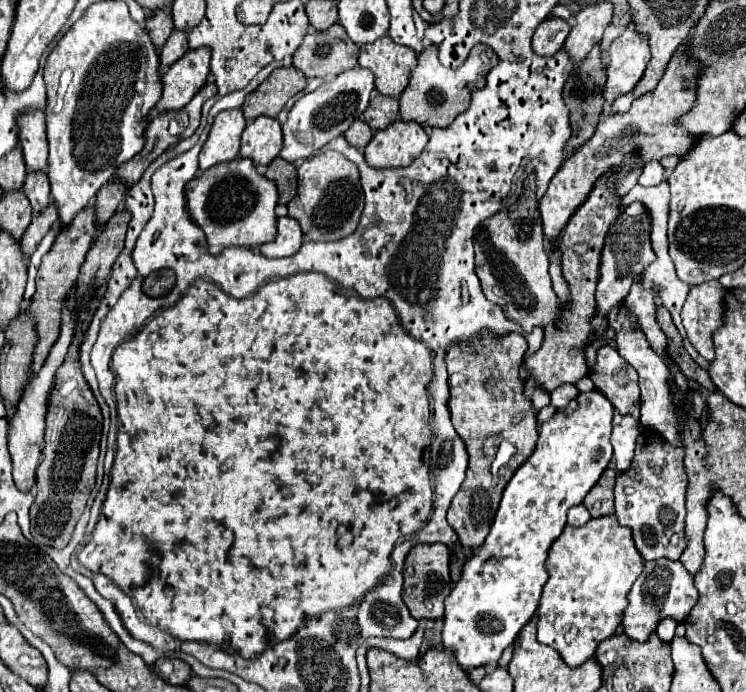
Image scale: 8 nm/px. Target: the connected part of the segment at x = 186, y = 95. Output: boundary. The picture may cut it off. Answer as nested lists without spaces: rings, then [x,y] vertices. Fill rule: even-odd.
[[[198,48],[184,54],[162,76],[162,96],[154,106],[156,112],[184,108],[192,96],[206,84],[210,72],[210,50]]]

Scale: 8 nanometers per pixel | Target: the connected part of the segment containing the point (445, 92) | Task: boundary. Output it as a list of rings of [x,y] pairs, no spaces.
[[[430,46],[418,54],[418,66],[412,70],[410,84],[400,96],[400,118],[418,122],[424,128],[448,128],[462,110],[468,108],[470,96],[476,86],[486,84],[490,60],[482,54],[472,54],[472,70],[448,70],[438,60],[438,48]]]

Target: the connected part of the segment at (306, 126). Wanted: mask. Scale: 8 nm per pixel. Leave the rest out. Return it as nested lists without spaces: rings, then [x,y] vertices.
[[[356,66],[356,68],[344,70],[334,80],[324,82],[314,92],[308,92],[302,98],[298,98],[288,112],[288,120],[282,124],[284,146],[280,150],[280,158],[288,162],[310,158],[316,150],[320,150],[332,138],[342,136],[348,130],[348,126],[356,118],[360,118],[362,112],[366,110],[372,88],[374,88],[372,72]]]

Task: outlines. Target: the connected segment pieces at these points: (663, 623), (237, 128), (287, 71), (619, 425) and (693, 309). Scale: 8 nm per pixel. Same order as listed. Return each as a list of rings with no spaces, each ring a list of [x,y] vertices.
[[[660,620],[658,626],[656,626],[656,634],[662,638],[662,640],[672,640],[674,638],[674,630],[676,630],[678,622],[676,620]]]
[[[240,110],[220,112],[210,128],[208,140],[200,150],[200,168],[206,170],[220,162],[232,162],[240,150],[240,134],[246,122]]]
[[[276,68],[266,82],[262,82],[254,92],[250,92],[250,96],[246,96],[246,104],[242,106],[246,122],[252,122],[258,116],[276,118],[288,98],[304,88],[306,76],[298,68]]]
[[[614,412],[612,446],[614,446],[614,460],[616,460],[618,472],[624,472],[626,468],[630,468],[640,430],[642,426],[634,416],[620,416],[618,412]]]
[[[710,280],[692,288],[682,308],[682,324],[688,340],[706,362],[714,360],[712,336],[722,326],[722,316],[726,316],[726,304],[722,304],[726,292],[718,280]]]

